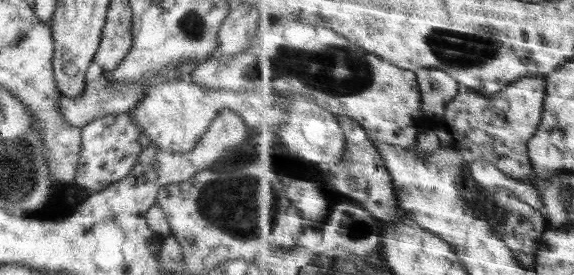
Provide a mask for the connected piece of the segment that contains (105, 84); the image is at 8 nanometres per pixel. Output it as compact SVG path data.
M94 61L89 65L86 75L86 89L83 91L81 97L77 99L69 99L65 95L59 95L60 111L66 118L66 121L75 127L81 129L87 123L90 123L93 119L102 118L103 116L127 113L131 114L141 104L141 99L145 97L145 93L149 91L151 82L145 84L145 82L109 82L103 74L103 69L98 63Z

